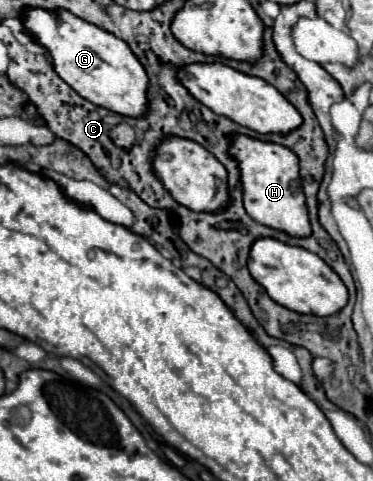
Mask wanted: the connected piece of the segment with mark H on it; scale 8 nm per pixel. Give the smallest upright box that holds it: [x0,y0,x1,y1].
[230,136,312,238]

